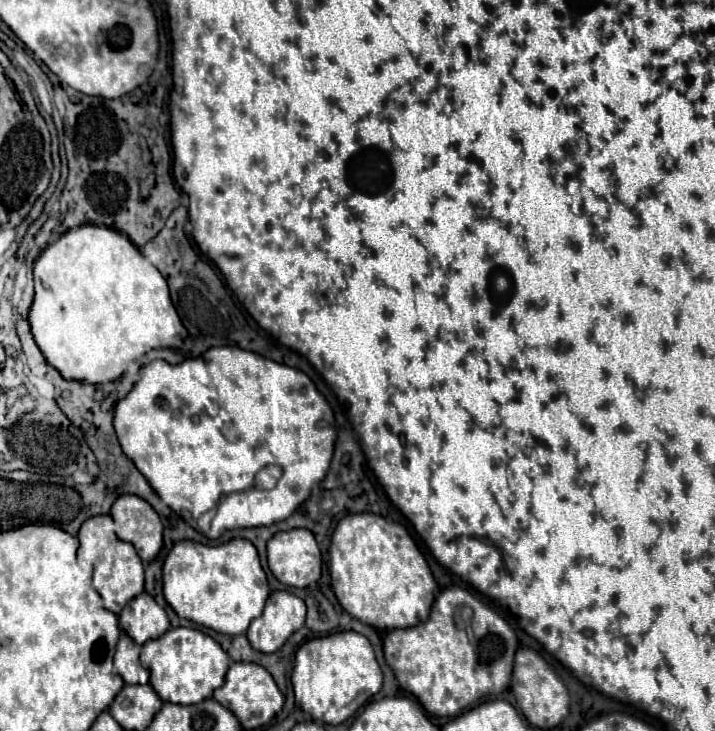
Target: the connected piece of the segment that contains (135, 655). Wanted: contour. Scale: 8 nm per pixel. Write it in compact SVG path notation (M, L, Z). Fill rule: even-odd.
M121 635L115 651L113 671L123 677L125 683L149 683L149 671L139 663L141 645L137 645L131 637Z

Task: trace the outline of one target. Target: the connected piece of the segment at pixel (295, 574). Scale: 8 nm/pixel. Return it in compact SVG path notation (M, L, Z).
M309 529L279 531L267 543L273 575L289 587L307 587L321 575L321 551Z

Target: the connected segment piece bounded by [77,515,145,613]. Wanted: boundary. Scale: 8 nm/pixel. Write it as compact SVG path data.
M95 515L91 519L87 519L79 533L79 551L83 555L95 555L93 561L93 585L99 591L103 605L113 611L119 613L127 601L131 601L135 595L143 593L143 561L139 559L135 547L129 541L121 541L115 531L113 531L113 519L111 515Z

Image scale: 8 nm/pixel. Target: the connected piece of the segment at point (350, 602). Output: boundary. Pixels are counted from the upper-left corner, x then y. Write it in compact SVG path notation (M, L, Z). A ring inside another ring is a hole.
M375 513L347 515L337 523L329 547L329 569L341 607L381 631L421 623L435 601L437 583L407 529Z

